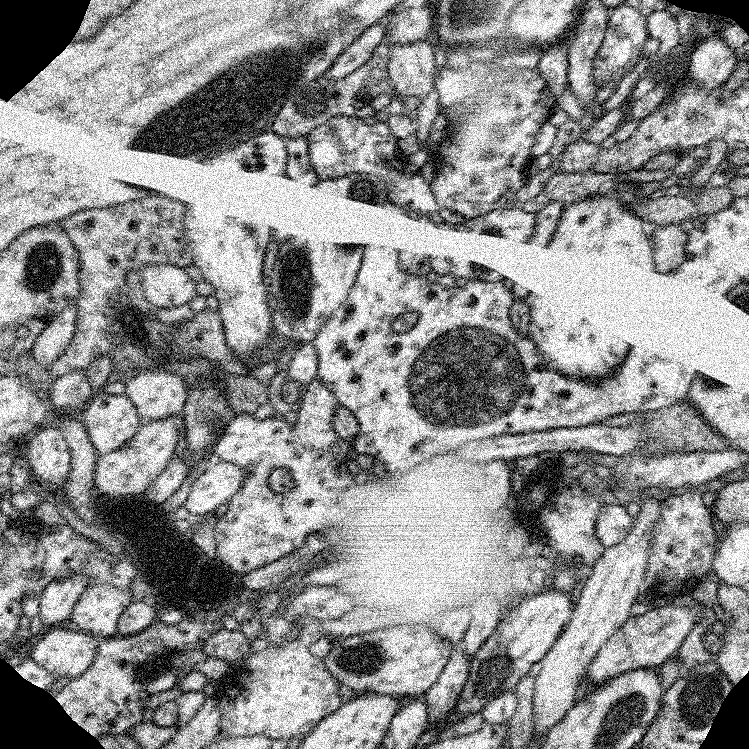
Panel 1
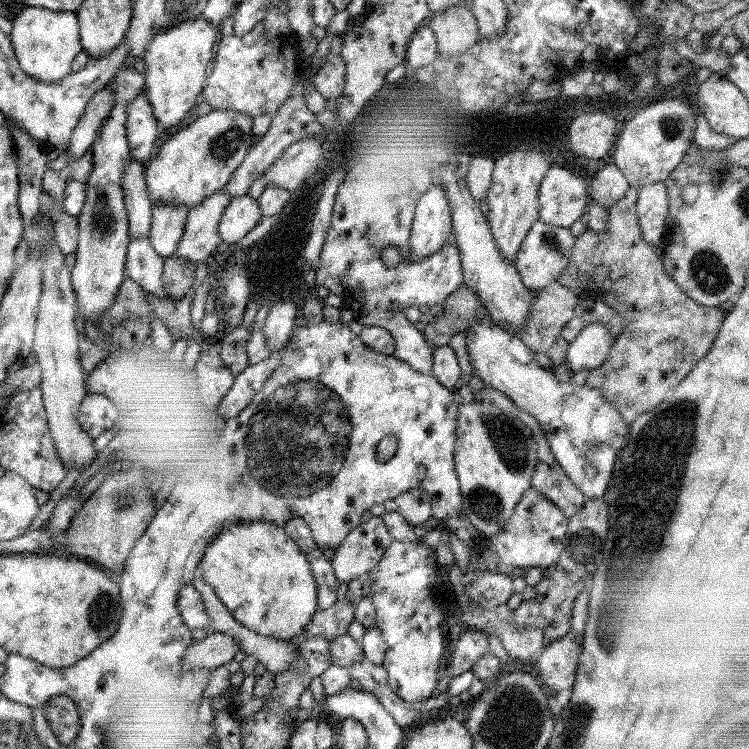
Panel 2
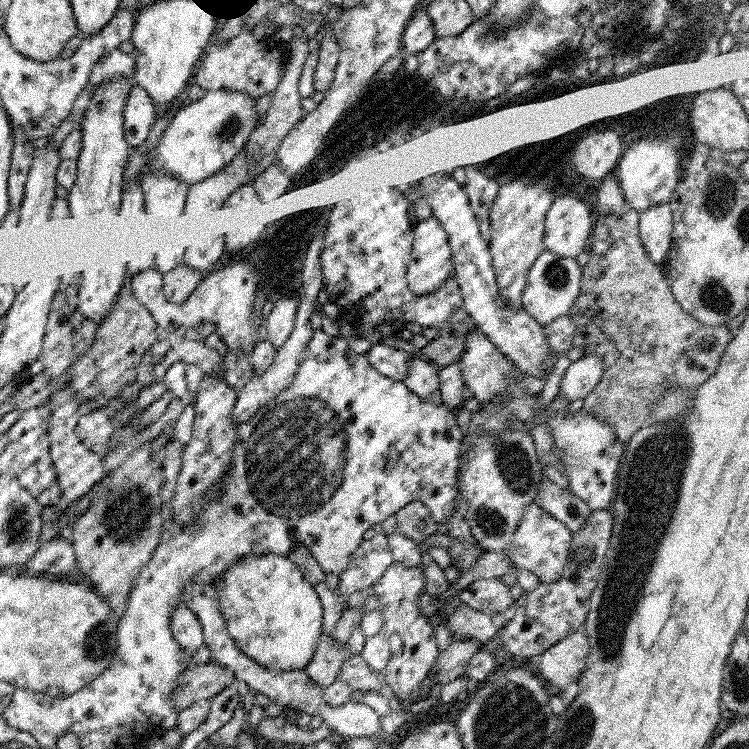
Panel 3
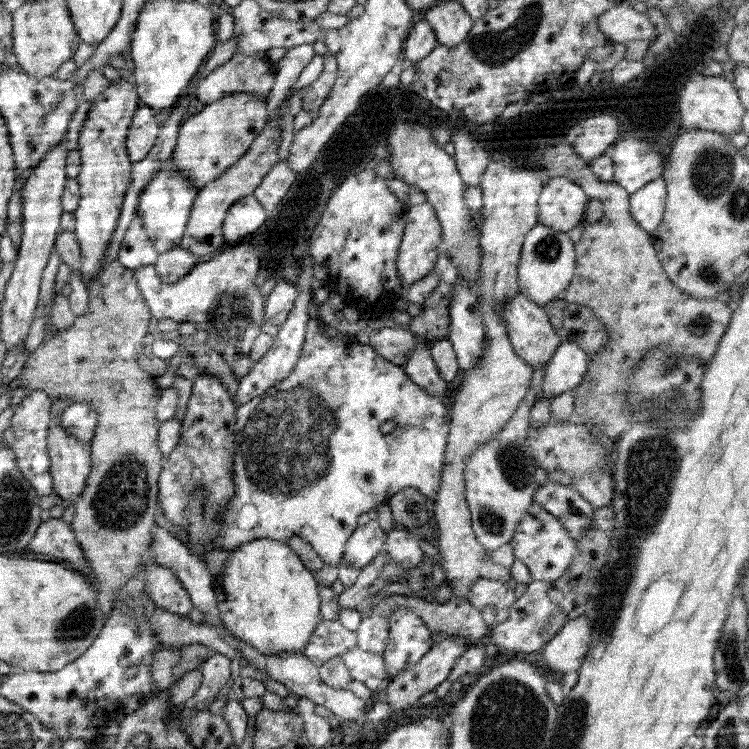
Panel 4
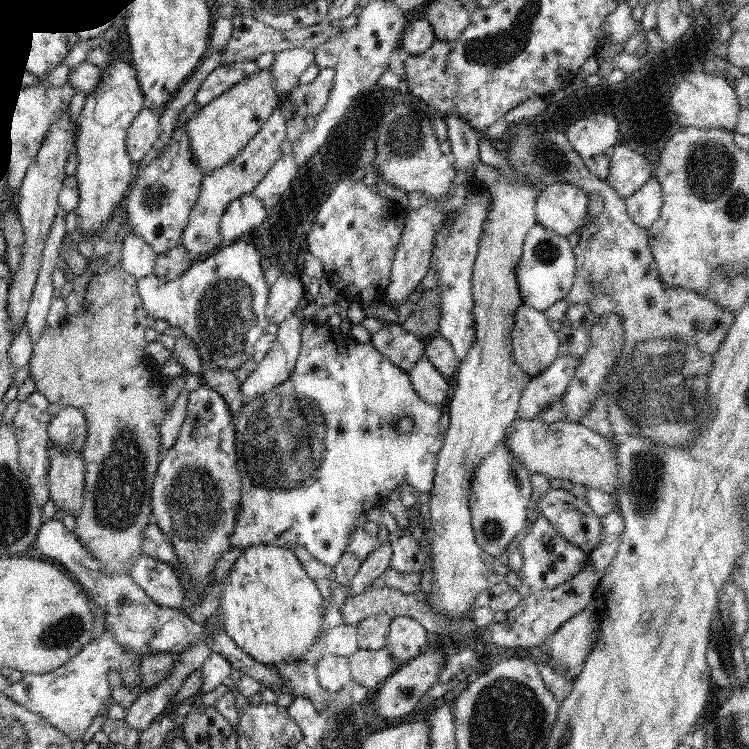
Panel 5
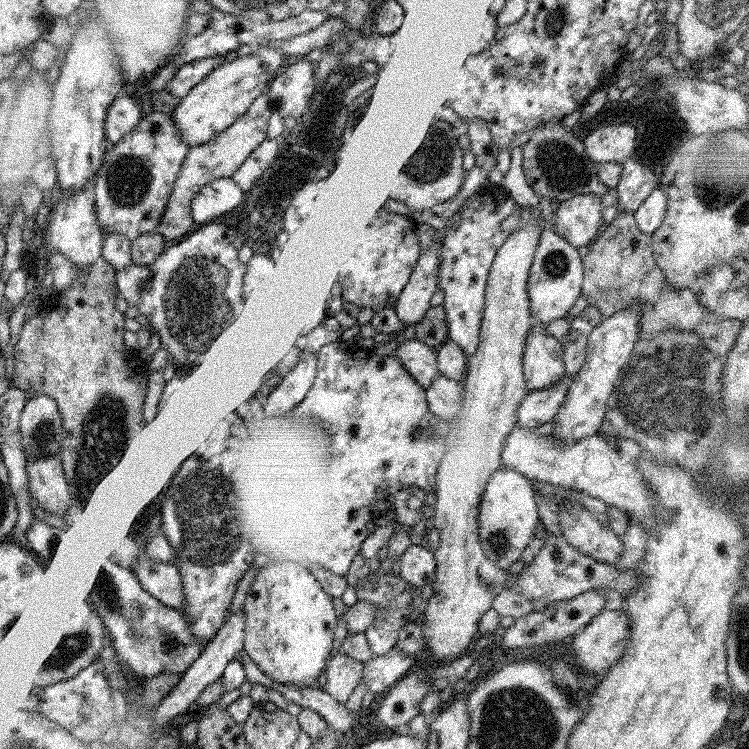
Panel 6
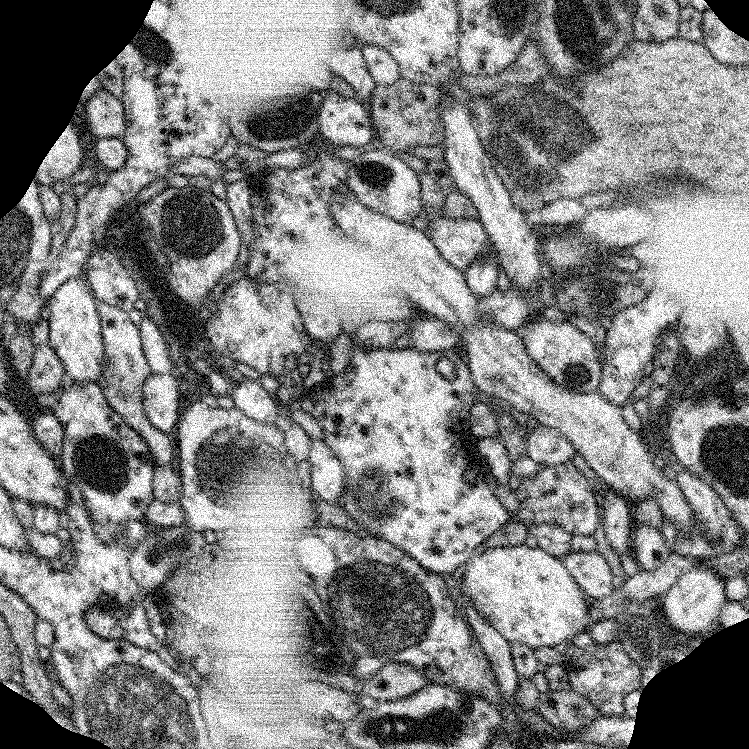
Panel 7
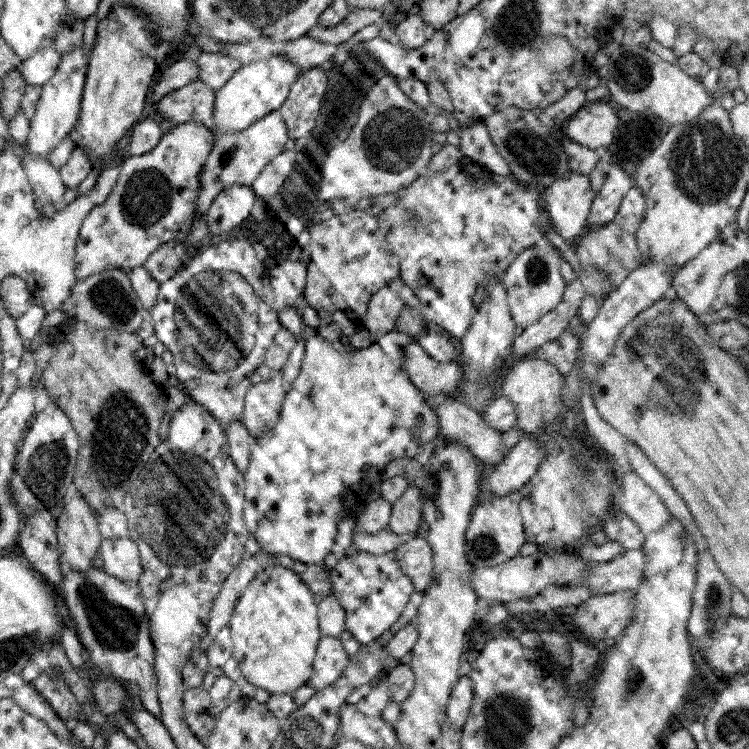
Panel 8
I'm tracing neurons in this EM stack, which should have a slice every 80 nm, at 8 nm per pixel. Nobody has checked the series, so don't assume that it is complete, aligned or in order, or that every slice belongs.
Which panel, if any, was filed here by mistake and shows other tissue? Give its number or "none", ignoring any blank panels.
none

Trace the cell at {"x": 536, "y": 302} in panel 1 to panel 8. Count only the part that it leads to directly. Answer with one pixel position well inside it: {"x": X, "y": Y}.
{"x": 276, "y": 627}

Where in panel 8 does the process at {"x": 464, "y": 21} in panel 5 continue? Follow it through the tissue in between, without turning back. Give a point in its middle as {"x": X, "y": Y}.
{"x": 440, "y": 7}

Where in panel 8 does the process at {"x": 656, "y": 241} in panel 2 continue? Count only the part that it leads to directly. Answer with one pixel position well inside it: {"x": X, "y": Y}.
{"x": 632, "y": 210}

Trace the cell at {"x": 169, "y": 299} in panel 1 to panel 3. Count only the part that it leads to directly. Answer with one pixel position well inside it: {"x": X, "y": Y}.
{"x": 580, "y": 379}

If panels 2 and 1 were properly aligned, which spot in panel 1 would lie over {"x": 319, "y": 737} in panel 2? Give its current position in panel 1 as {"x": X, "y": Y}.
{"x": 646, "y": 94}

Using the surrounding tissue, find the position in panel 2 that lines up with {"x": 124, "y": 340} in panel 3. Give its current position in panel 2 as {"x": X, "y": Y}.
{"x": 120, "y": 321}

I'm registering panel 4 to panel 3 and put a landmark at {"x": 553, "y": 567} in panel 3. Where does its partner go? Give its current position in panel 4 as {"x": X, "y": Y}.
{"x": 551, "y": 560}

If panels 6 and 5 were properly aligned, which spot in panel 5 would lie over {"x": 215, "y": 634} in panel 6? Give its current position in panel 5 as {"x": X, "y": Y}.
{"x": 198, "y": 623}

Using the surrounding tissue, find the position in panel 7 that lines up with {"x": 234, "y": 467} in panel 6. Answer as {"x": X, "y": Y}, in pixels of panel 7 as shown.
{"x": 353, "y": 552}

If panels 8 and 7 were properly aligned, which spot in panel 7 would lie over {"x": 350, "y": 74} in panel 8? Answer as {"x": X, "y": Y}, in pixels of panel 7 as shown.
{"x": 111, "y": 228}

